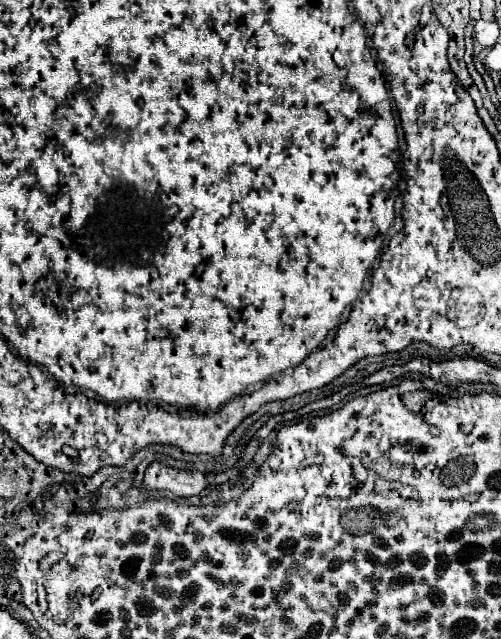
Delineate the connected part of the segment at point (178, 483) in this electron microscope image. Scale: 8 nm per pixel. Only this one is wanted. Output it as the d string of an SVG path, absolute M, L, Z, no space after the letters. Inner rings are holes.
M152 462L146 468L144 486L148 490L168 490L174 496L188 498L200 494L208 486L208 478L204 472L198 470L176 470L170 466L164 466L160 462Z

